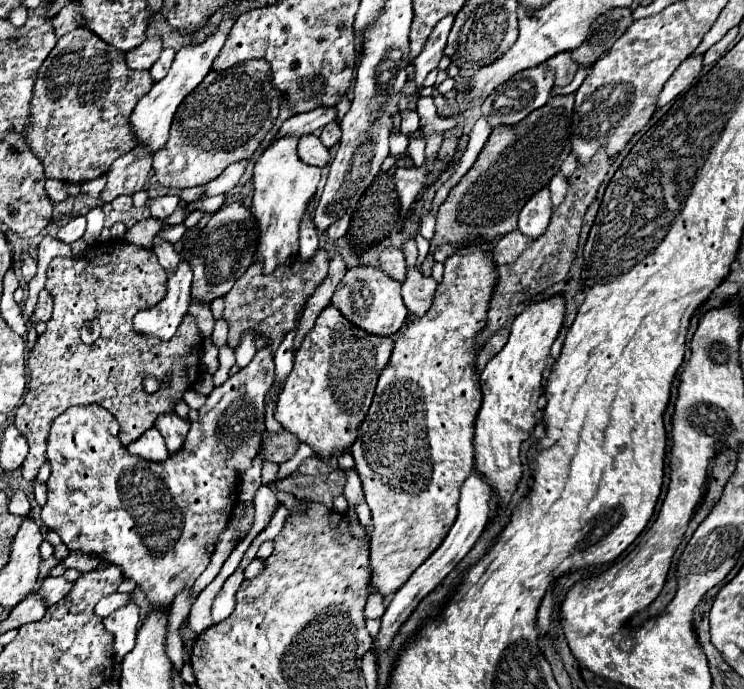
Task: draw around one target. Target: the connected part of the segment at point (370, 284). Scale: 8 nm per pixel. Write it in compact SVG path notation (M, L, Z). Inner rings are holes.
M356 265L346 271L346 275L340 281L340 287L336 287L332 305L336 305L350 323L376 335L396 333L408 315L408 309L400 295L400 283L388 277L378 267L370 267L370 265Z

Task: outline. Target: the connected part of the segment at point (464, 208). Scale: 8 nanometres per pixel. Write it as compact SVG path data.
M574 93L552 95L544 107L530 113L524 121L520 121L520 125L500 125L492 129L472 169L460 179L438 209L436 233L430 239L430 253L420 267L424 277L432 275L434 251L440 245L464 247L468 239L478 235L482 241L494 241L518 227L516 221L520 209L536 191L550 183L570 153L568 125L572 119L572 107Z

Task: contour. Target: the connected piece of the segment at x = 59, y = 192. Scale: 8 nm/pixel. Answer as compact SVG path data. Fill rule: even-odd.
M55 179L46 180L45 191L53 202L63 201L69 196L62 182Z

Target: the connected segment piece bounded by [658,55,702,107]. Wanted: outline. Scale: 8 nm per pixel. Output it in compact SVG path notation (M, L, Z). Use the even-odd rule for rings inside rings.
M702 55L686 57L680 63L680 67L672 73L672 77L666 81L666 85L664 85L664 89L662 89L660 97L658 97L658 107L664 107L676 95L686 91L692 85L692 81L698 77L700 71L702 71Z

